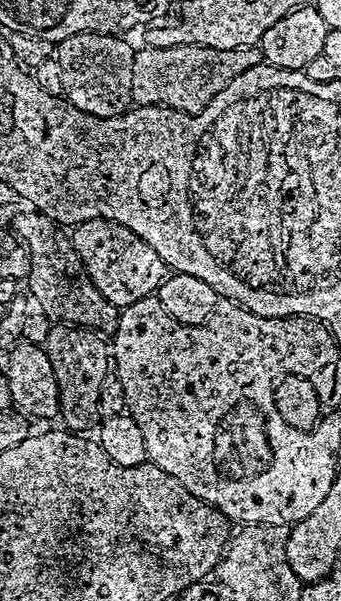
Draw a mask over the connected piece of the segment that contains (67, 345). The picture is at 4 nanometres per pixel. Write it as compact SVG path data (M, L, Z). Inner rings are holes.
M54 324L44 345L48 360L52 360L52 372L56 372L56 384L60 392L60 422L71 432L86 432L100 418L100 384L104 384L107 374L112 370L112 354L107 343L106 346L102 343L102 338L101 333L81 326Z

